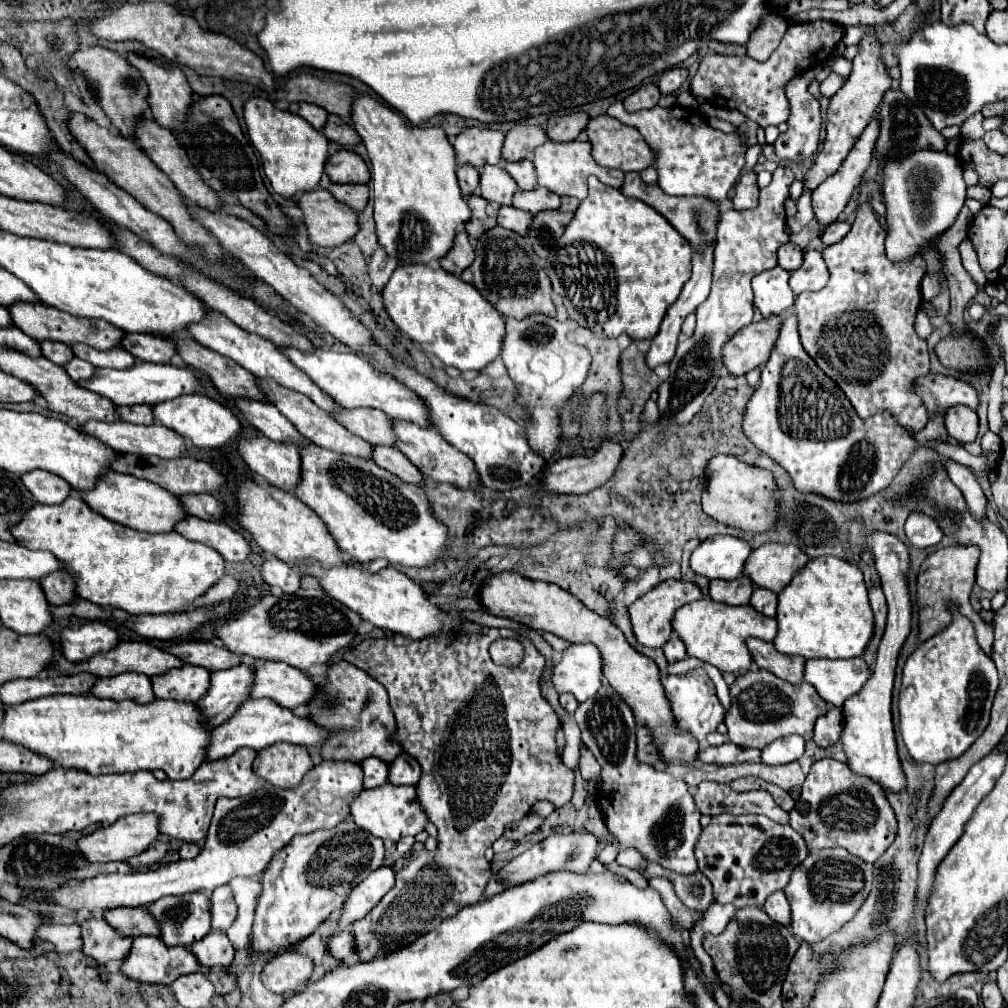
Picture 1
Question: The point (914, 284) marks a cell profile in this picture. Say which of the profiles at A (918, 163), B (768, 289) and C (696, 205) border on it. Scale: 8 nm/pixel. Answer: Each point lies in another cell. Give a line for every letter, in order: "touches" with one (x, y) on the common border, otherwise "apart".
A: touches (889, 257)
B: touches (793, 303)
C: apart

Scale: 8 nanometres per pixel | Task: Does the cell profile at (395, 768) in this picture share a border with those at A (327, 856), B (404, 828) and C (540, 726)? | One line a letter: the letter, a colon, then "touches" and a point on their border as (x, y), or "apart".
A: apart
B: touches (402, 784)
C: touches (418, 763)

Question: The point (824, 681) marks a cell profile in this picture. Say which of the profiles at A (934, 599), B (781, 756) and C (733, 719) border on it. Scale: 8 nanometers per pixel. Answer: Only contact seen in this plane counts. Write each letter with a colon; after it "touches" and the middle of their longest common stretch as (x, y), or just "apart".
A: apart
B: apart
C: touches (817, 692)

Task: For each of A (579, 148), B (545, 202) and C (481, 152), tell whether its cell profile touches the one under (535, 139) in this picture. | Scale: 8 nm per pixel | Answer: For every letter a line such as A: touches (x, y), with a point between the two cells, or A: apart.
A: touches (536, 146)
B: apart
C: touches (502, 148)

